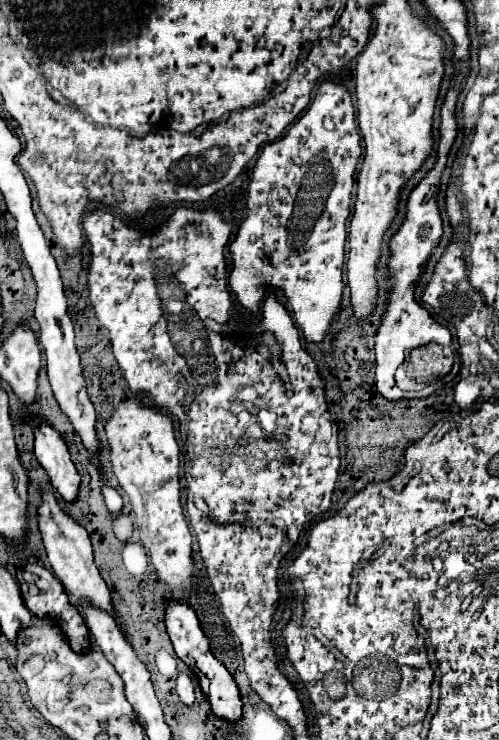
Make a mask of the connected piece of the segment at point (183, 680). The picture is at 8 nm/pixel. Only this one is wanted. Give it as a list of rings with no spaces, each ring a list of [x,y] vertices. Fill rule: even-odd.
[[[180,672],[176,679],[176,693],[186,706],[194,704],[194,684],[188,672]]]

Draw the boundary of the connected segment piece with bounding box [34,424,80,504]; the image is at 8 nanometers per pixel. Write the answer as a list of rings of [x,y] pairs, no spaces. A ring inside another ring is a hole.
[[[40,424],[40,426],[36,426],[34,436],[36,436],[36,442],[34,442],[36,460],[50,476],[54,490],[58,492],[58,496],[64,502],[68,502],[68,504],[76,502],[78,490],[80,490],[80,474],[70,460],[68,448],[66,448],[60,432],[56,432],[48,424]]]

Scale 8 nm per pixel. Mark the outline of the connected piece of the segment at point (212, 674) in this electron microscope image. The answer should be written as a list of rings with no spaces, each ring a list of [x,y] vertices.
[[[168,602],[166,604],[166,630],[168,630],[170,640],[174,644],[176,656],[194,672],[200,686],[206,688],[206,698],[210,702],[212,712],[230,724],[240,722],[242,720],[242,702],[238,696],[238,686],[236,686],[234,678],[230,676],[230,672],[224,668],[224,664],[212,656],[208,640],[200,628],[200,622],[198,622],[194,610],[188,604]]]

